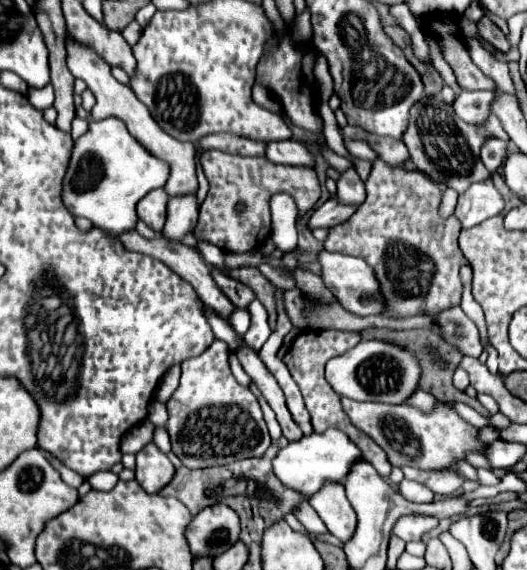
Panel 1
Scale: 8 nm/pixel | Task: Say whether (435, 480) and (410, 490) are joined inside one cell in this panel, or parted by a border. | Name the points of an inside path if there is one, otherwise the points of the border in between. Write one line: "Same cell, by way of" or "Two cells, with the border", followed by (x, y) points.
Two cells, with the border (405, 478), (426, 485), (437, 496), (437, 498)

